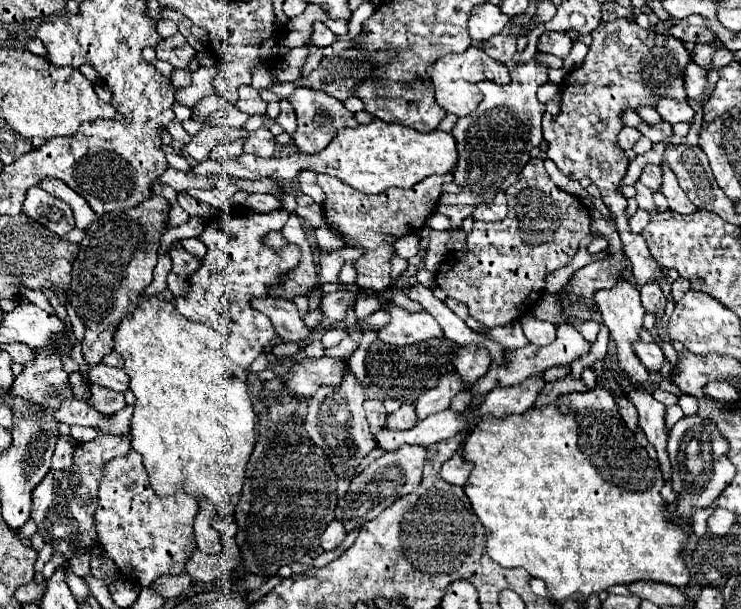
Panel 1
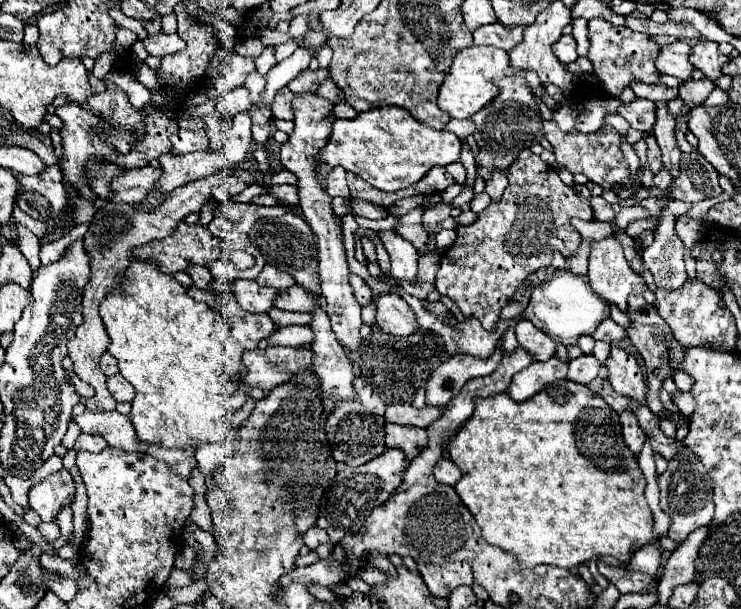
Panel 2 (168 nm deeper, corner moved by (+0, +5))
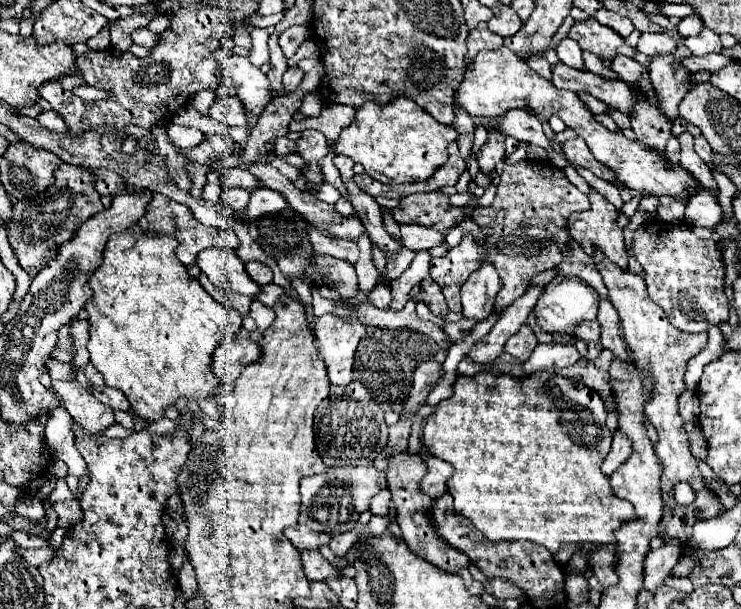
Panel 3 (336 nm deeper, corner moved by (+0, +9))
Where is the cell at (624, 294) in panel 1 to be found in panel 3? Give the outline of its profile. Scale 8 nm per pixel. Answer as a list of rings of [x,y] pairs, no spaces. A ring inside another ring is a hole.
[[[597,190],[589,192],[591,208],[569,216],[569,234],[591,256],[595,250],[603,252],[617,266],[627,266],[627,252],[623,244],[623,230],[617,226],[617,210]]]

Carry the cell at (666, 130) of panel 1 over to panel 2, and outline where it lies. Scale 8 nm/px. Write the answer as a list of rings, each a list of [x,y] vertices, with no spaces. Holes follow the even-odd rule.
[[[641,98],[631,104],[623,104],[619,108],[619,114],[631,124],[631,128],[641,130],[641,132],[651,132],[653,122],[657,120],[655,104],[651,100],[641,100]]]

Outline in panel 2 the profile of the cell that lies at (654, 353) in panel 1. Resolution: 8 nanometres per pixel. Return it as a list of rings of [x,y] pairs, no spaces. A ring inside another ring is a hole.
[[[607,318],[595,332],[593,332],[595,340],[605,340],[609,344],[619,344],[623,340],[627,340],[627,330],[621,328],[619,324],[615,324],[611,318]]]

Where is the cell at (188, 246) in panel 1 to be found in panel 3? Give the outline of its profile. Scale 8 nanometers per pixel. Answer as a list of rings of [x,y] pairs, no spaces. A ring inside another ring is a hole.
[[[210,170],[207,173],[207,184],[205,185],[202,193],[202,197],[207,201],[217,203],[220,200],[222,188],[220,184],[221,180],[218,175],[222,174],[213,170]]]

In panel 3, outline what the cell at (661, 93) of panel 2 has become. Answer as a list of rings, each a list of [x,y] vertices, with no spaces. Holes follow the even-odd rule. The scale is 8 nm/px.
[[[617,56],[611,62],[611,70],[617,72],[627,84],[633,84],[637,80],[637,76],[641,74],[641,64],[637,64],[633,58],[625,58],[625,56]]]

